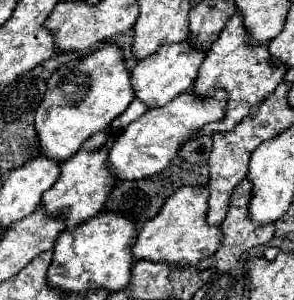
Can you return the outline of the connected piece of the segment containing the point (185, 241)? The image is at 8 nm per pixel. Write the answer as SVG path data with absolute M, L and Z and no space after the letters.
M184 186L176 190L166 202L160 212L148 220L138 232L138 238L132 246L132 258L150 260L150 262L166 262L172 268L182 266L196 266L206 256L214 254L220 246L220 226L206 224L206 210L208 210L208 190L200 186Z

